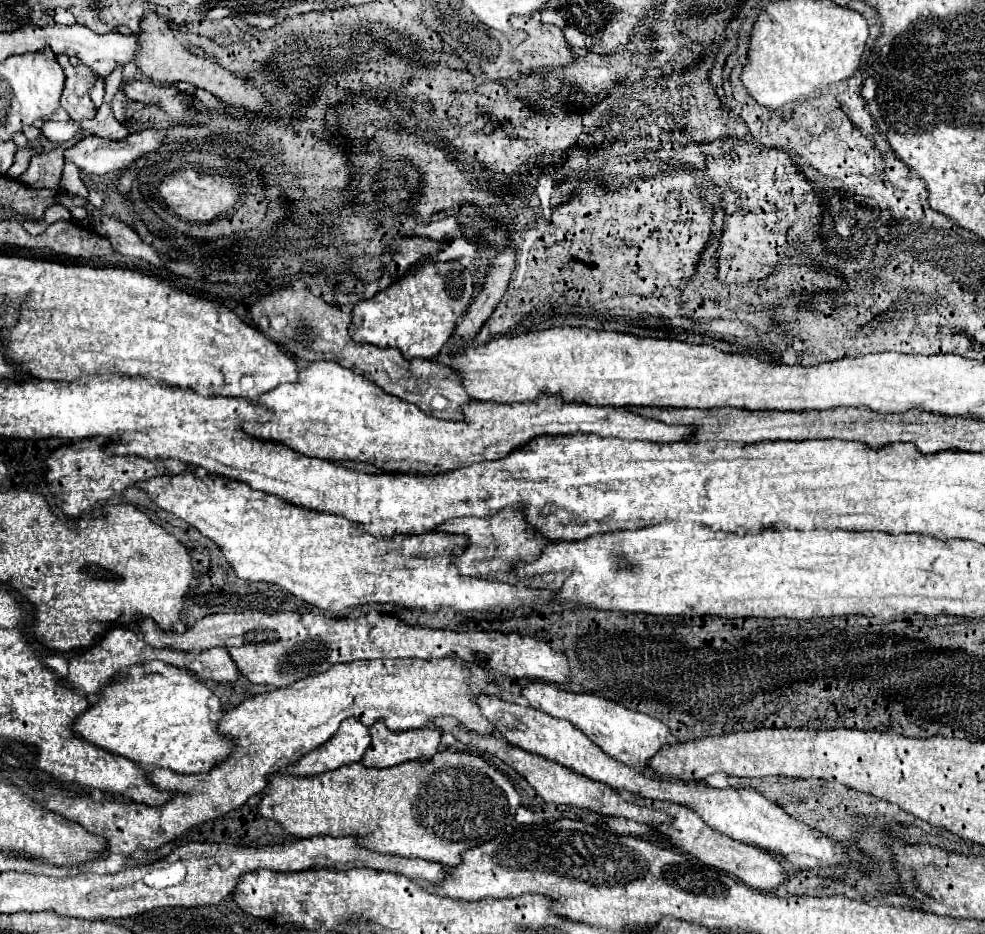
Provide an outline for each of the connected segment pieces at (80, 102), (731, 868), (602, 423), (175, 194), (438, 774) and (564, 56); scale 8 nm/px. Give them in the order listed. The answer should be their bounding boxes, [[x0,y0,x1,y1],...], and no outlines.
[[59,54,98,120],[656,802,786,892],[242,362,690,474],[160,168,238,222],[258,752,520,866],[512,14,574,74]]

